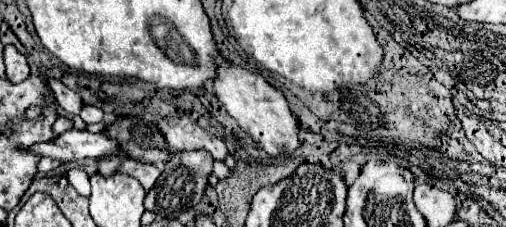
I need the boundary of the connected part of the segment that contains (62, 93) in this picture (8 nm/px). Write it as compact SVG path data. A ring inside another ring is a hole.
M50 79L48 85L50 85L50 89L52 89L52 93L54 93L56 101L58 101L58 105L60 105L66 113L72 113L72 115L78 115L78 113L80 113L80 109L82 109L82 99L80 99L80 95L78 95L76 91L68 89L68 87L66 87L62 81L58 81L58 79Z

